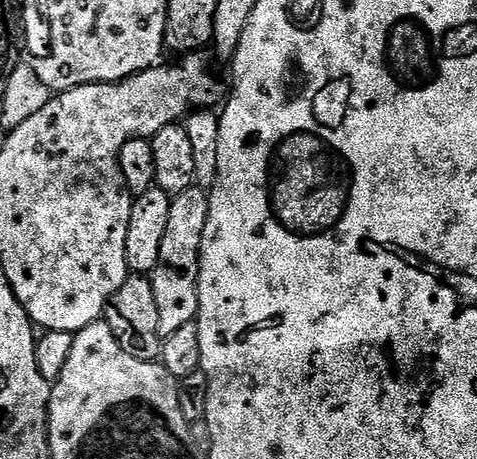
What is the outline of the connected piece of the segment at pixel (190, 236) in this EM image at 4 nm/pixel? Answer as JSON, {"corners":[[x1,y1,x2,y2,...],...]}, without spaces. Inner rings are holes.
{"corners":[[194,187,171,198,171,216,167,219,167,235,159,249,159,263,153,268,151,280,159,307,159,331,162,338,187,327,197,320,203,231,209,218,209,193]]}

